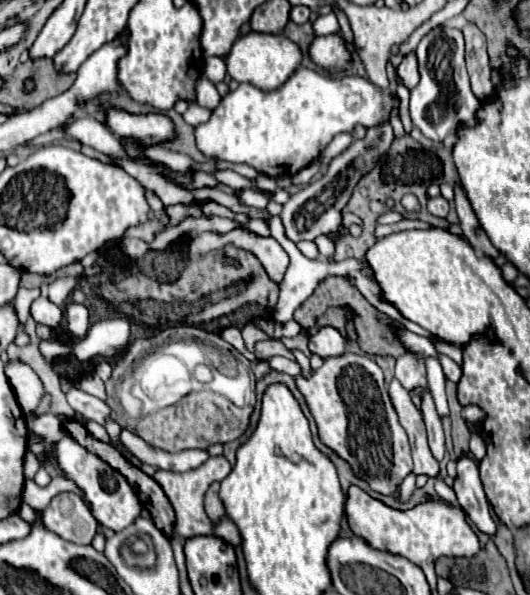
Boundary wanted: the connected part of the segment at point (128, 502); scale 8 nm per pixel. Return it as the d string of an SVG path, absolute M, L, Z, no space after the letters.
M34 435L34 437L30 437L28 447L34 455L44 455L46 463L52 463L50 449L54 447L54 459L58 461L58 469L64 473L66 479L74 481L84 491L84 501L92 505L92 515L98 521L98 525L112 529L112 531L122 531L140 515L142 503L134 495L134 489L130 487L126 477L122 477L118 471L110 469L108 463L104 463L98 455L86 451L82 445L78 445L74 439L70 439L70 435L64 435L58 443L52 443L52 445L46 443L40 435Z

